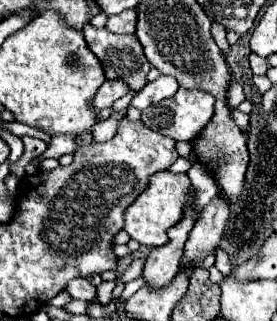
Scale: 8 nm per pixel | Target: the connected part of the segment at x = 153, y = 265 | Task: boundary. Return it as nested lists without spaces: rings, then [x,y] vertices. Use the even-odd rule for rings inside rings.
[[[189,202],[187,210],[183,214],[183,220],[179,224],[175,224],[175,228],[169,230],[169,242],[165,246],[153,248],[151,254],[147,256],[141,278],[145,280],[145,286],[149,286],[153,292],[155,292],[155,288],[167,286],[175,278],[181,256],[183,256],[183,244],[189,236],[189,230],[193,228],[193,224],[195,224],[195,218],[193,218],[191,202]]]

